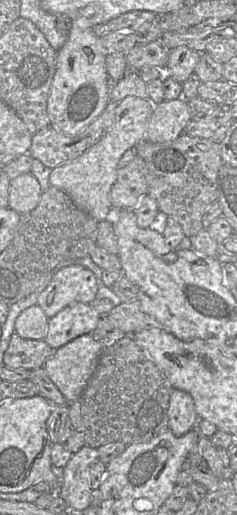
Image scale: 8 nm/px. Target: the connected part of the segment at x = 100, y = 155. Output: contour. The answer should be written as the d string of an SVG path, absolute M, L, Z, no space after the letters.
M127 96L117 103L113 122L100 140L79 158L51 170L51 186L64 191L78 208L96 221L111 222L110 191L117 179L118 163L128 149L135 147L145 138L154 107L150 100L136 96Z

